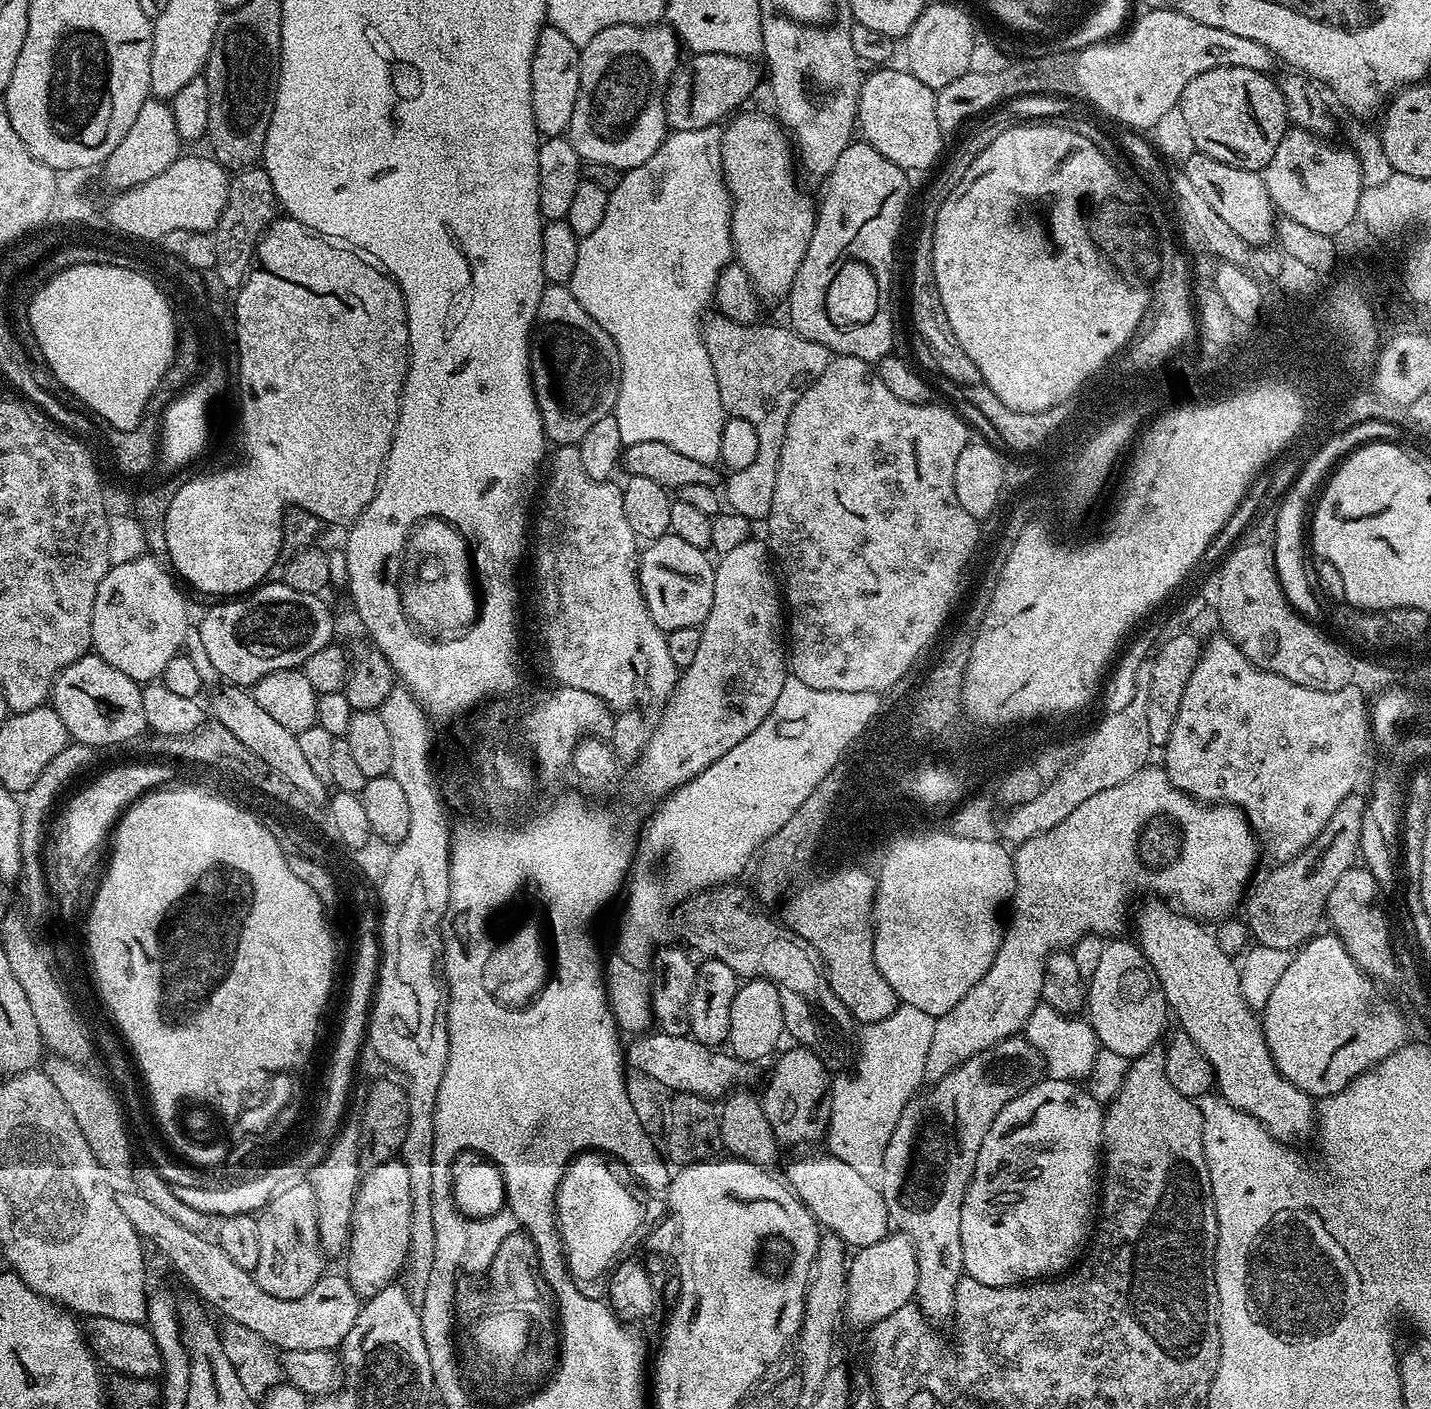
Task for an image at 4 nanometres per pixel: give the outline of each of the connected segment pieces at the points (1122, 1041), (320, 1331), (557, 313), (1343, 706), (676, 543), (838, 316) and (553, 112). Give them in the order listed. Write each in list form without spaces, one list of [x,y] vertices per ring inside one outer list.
[[[1112,938],[1105,943],[1102,959],[1087,981],[1086,1019],[1100,1048],[1131,1062],[1161,1043],[1160,1035],[1164,1032],[1164,1023],[1170,1020],[1170,1009],[1162,986],[1150,962],[1146,962],[1139,943],[1120,939],[1124,938]]]
[[[117,1189],[115,1202],[141,1239],[158,1246],[161,1254],[172,1262],[173,1268],[190,1284],[203,1303],[222,1312],[226,1320],[246,1326],[274,1348],[284,1352],[322,1349],[331,1351],[343,1343],[357,1320],[362,1300],[345,1275],[338,1276],[330,1272],[321,1276],[318,1283],[302,1298],[274,1298],[259,1286],[253,1273],[235,1265],[213,1239],[206,1239],[201,1233],[174,1221],[170,1215],[159,1210],[158,1206],[142,1198],[139,1192]]]
[[[548,284],[544,289],[528,342],[528,366],[544,434],[553,445],[579,445],[590,426],[615,413],[622,374],[618,346],[578,306],[567,284]]]
[[[1217,634],[1212,641],[1205,643],[1200,650],[1200,657],[1194,666],[1194,674],[1190,674],[1190,682],[1186,682],[1186,690],[1182,690],[1182,706],[1178,706],[1178,718],[1174,718],[1174,730],[1170,730],[1170,738],[1162,745],[1164,773],[1187,796],[1193,796],[1207,805],[1231,804],[1240,809],[1248,820],[1252,831],[1256,833],[1262,848],[1276,859],[1276,862],[1292,860],[1312,843],[1322,831],[1331,815],[1335,813],[1344,799],[1356,788],[1356,779],[1360,776],[1358,762],[1364,758],[1364,747],[1370,744],[1370,708],[1364,705],[1365,693],[1354,685],[1347,684],[1342,690],[1310,690],[1310,686],[1298,686],[1298,682],[1290,682],[1290,678],[1278,678],[1278,674],[1270,674],[1253,664],[1242,654],[1234,642],[1226,635]]]
[[[671,534],[651,541],[645,548],[648,549],[645,552],[643,549],[638,556],[638,579],[640,592],[644,595],[644,604],[648,608],[650,618],[665,634],[670,630],[682,630],[682,626],[700,628],[710,614],[710,606],[714,606],[716,570],[713,561],[708,561],[709,553],[698,546],[690,546],[690,542]]]
[[[853,142],[846,146],[846,150],[842,150],[842,154],[838,154],[838,162],[834,162],[832,171],[828,173],[826,177],[826,183],[828,185],[824,188],[824,197],[821,198],[820,204],[818,200],[818,211],[816,214],[816,226],[814,228],[814,234],[810,238],[810,246],[806,248],[806,258],[802,258],[802,266],[798,266],[798,274],[794,278],[794,286],[788,291],[788,298],[786,301],[786,307],[788,307],[788,320],[792,331],[797,332],[802,338],[806,338],[810,342],[818,342],[822,346],[828,348],[829,353],[836,356],[853,356],[859,360],[867,360],[869,362],[879,362],[883,356],[893,355],[894,348],[892,343],[895,342],[896,336],[892,333],[892,259],[896,256],[896,239],[900,236],[900,223],[904,220],[904,211],[908,208],[908,196],[910,196],[910,189],[907,186],[905,169],[894,166],[894,162],[890,162],[890,158],[882,158],[882,154],[878,154],[878,150],[874,150],[874,146],[870,146],[867,142]]]
[[[551,26],[541,28],[530,66],[534,122],[541,137],[564,136],[567,133],[570,114],[574,114],[574,102],[578,98],[579,81],[580,49],[566,38],[566,34],[562,34],[562,30]]]

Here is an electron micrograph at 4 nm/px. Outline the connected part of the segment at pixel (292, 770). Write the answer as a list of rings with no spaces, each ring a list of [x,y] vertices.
[[[224,686],[212,700],[211,715],[222,722],[222,726],[226,726],[226,730],[230,730],[230,734],[234,734],[234,738],[252,750],[269,769],[284,776],[290,785],[296,786],[313,803],[323,805],[329,799],[329,785],[324,784],[322,778],[318,778],[318,774],[314,774],[314,769],[307,764],[302,749],[298,747],[297,733],[286,730],[286,726],[281,726],[276,719],[270,718],[270,714],[258,706],[251,691],[240,686]]]

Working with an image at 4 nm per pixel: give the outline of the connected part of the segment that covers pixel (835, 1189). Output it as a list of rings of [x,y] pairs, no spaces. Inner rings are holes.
[[[823,1155],[798,1157],[788,1168],[788,1187],[812,1212],[821,1229],[839,1236],[849,1249],[859,1250],[874,1246],[874,1242],[882,1242],[882,1238],[889,1235],[890,1221],[879,1187],[838,1157]]]

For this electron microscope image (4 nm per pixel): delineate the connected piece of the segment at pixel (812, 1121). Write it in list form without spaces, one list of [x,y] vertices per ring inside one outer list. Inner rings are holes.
[[[803,1046],[791,1047],[785,1047],[775,1057],[776,1065],[768,1076],[764,1096],[762,1092],[759,1097],[760,1105],[766,1110],[770,1130],[774,1130],[781,1145],[816,1144],[819,1140],[821,1143],[828,1135],[834,1076],[833,1073],[828,1073],[831,1072],[829,1065],[818,1058],[818,1054]]]

